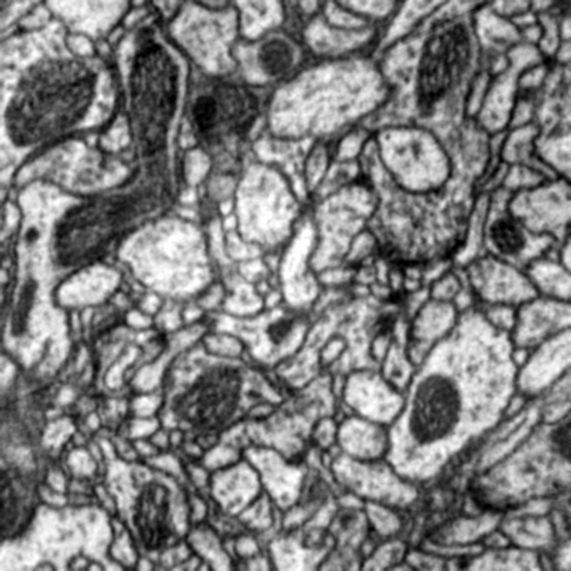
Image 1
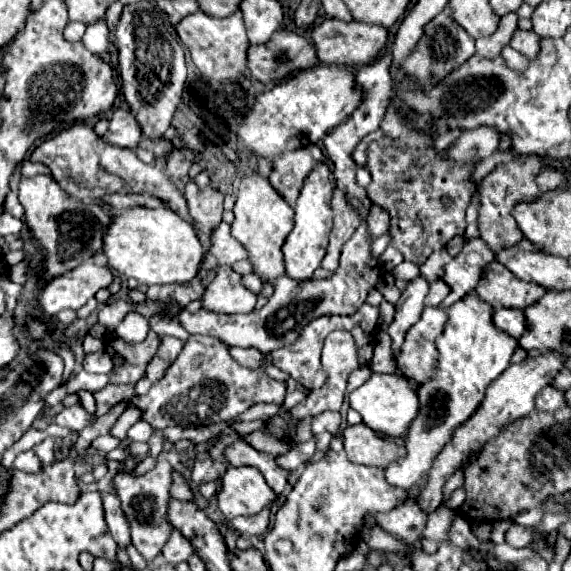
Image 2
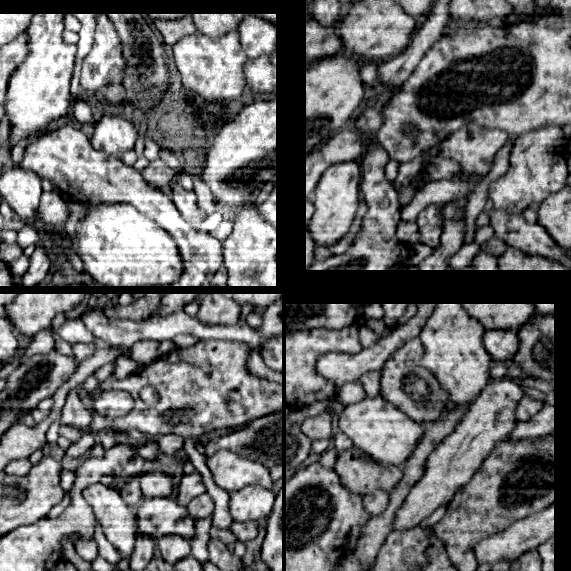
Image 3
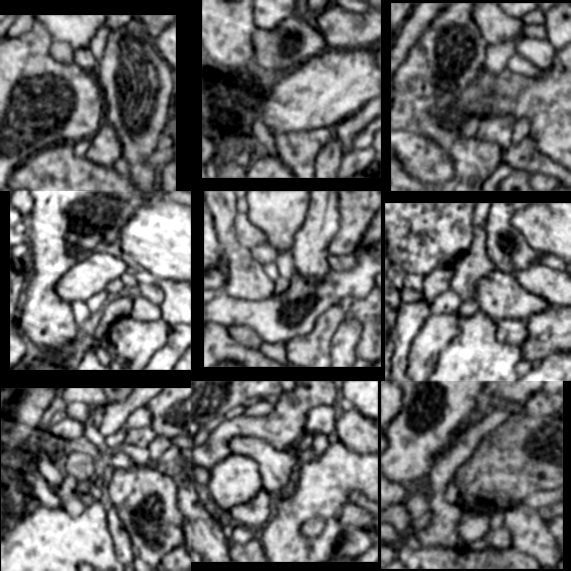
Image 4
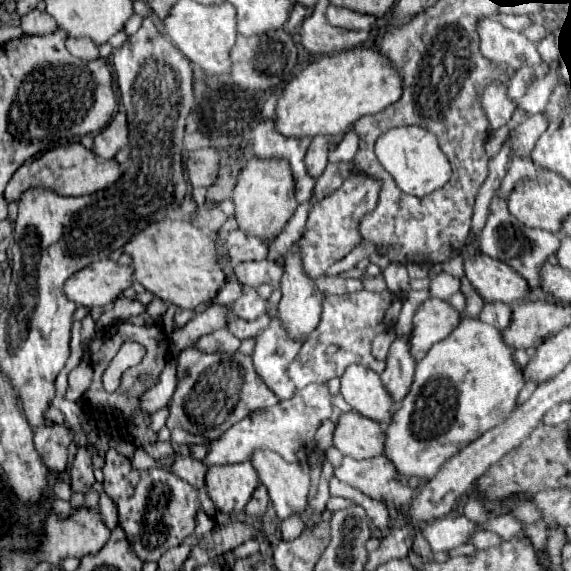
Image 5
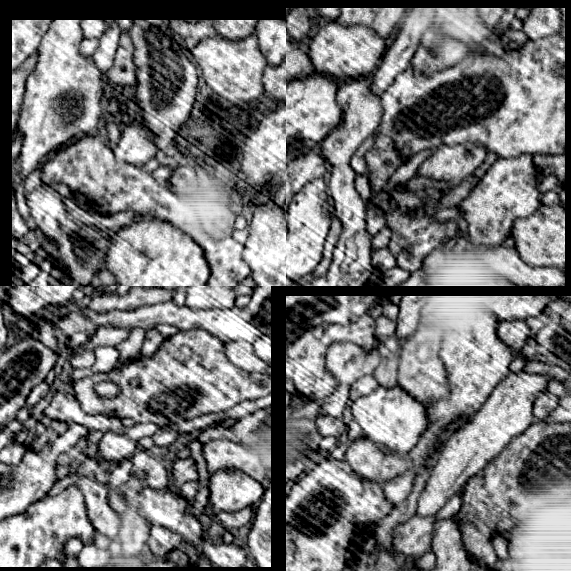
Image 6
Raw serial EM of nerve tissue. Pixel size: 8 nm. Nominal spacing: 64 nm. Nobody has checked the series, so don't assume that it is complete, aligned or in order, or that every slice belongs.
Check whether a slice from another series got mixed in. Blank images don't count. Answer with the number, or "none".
none

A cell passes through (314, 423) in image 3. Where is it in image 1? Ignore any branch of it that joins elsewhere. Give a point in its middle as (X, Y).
(325, 435)

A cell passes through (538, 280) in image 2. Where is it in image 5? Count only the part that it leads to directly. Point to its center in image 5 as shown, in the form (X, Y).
(564, 286)

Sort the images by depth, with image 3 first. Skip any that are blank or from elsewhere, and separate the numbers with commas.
3, 6, 2, 4, 1, 5

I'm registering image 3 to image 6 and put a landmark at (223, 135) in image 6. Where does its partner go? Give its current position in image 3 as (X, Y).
(201, 129)

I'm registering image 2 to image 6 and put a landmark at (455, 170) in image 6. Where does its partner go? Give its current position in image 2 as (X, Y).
(462, 163)

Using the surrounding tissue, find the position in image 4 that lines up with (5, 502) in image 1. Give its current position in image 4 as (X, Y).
(6, 509)

